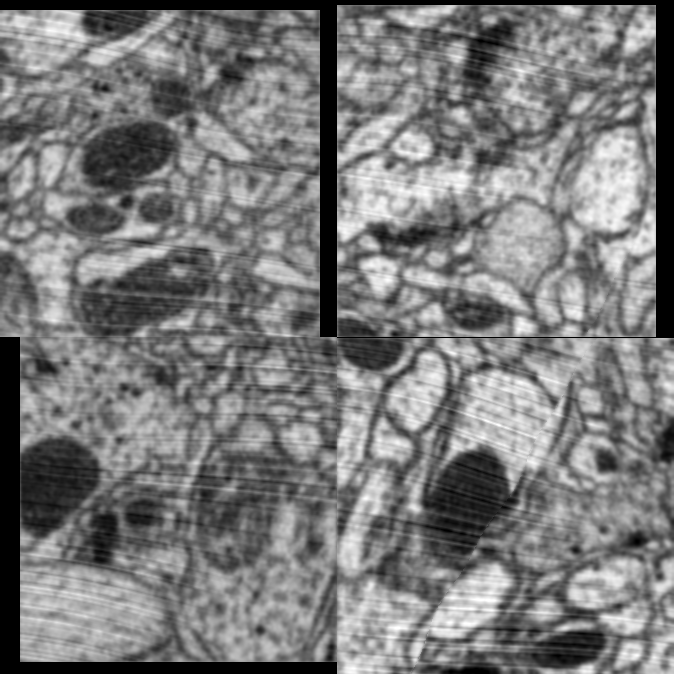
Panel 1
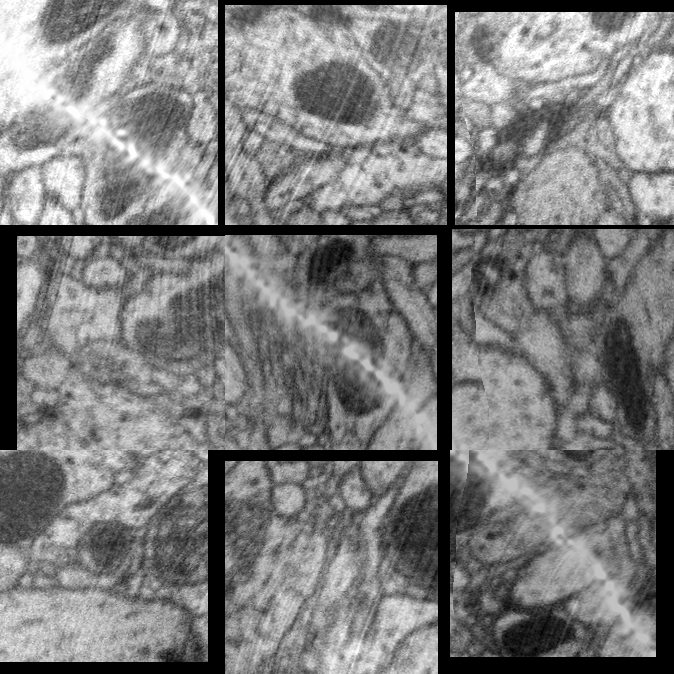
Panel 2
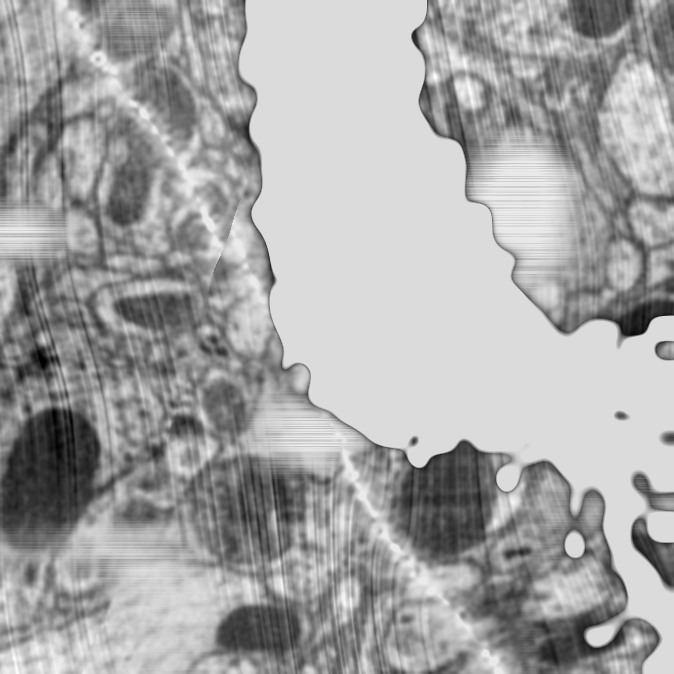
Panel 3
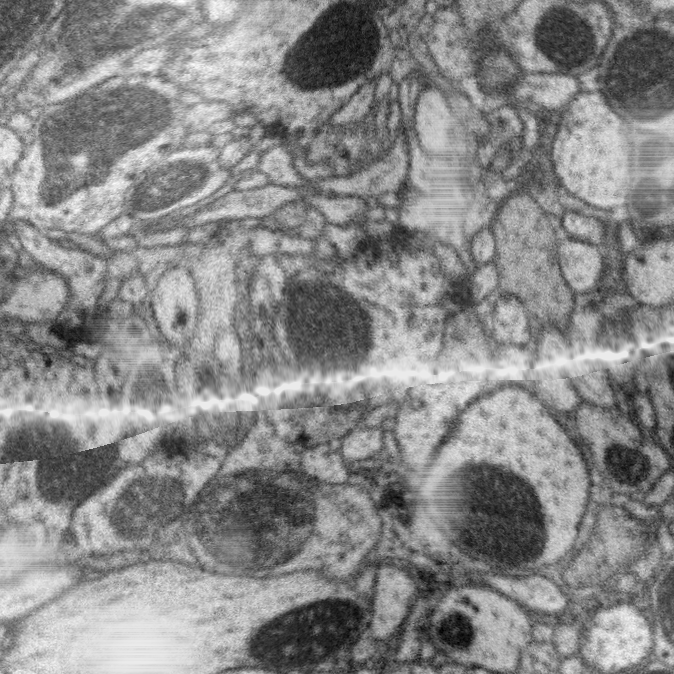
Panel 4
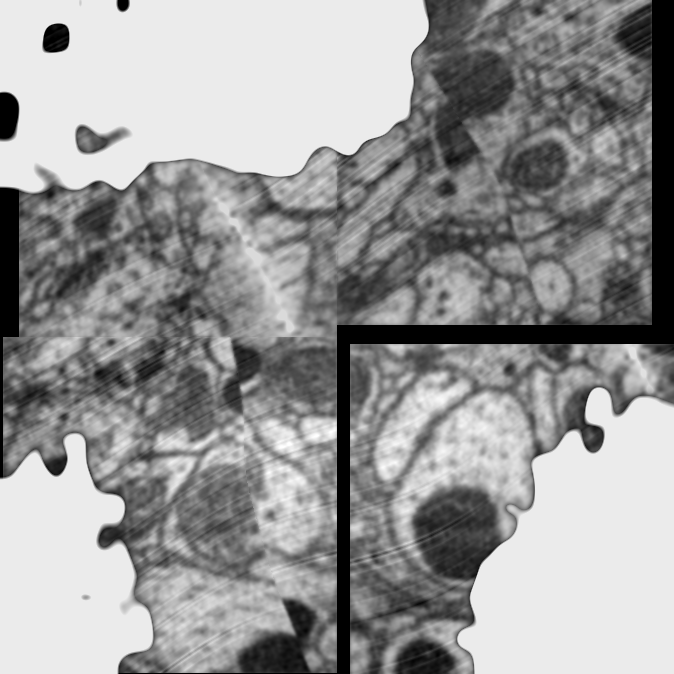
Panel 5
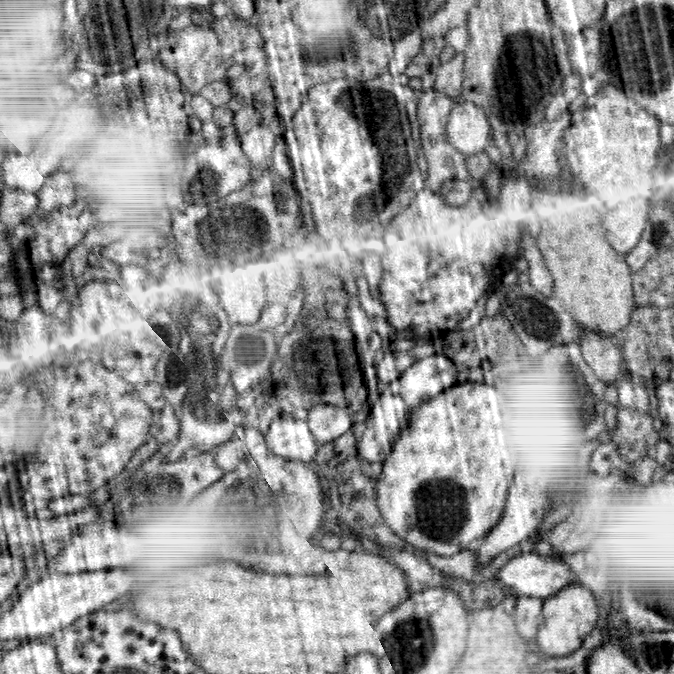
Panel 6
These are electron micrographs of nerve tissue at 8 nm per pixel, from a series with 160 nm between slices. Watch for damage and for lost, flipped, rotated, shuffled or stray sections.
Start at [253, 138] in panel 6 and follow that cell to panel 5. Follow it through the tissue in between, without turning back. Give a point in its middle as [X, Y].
[606, 146]

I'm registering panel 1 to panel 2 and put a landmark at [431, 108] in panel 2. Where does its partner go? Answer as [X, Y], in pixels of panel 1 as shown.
[424, 105]

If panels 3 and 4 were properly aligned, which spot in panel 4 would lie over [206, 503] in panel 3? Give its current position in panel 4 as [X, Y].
[206, 521]

